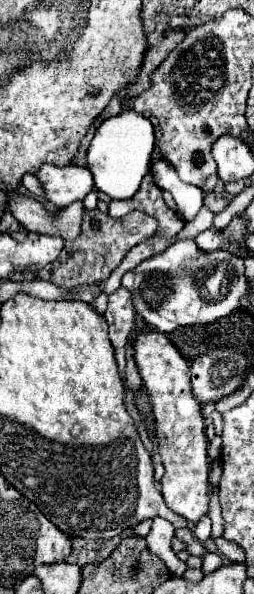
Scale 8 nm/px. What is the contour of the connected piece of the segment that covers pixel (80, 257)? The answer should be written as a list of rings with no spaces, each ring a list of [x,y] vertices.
[[[84,209],[80,235],[72,241],[66,241],[60,257],[54,263],[48,263],[46,267],[36,271],[36,277],[64,289],[74,289],[78,285],[92,285],[104,281],[110,277],[110,273],[120,265],[120,261],[134,245],[142,243],[144,239],[150,239],[154,233],[156,233],[156,219],[152,219],[146,213],[132,211],[120,219],[114,219],[106,213],[100,213],[98,209],[92,211]]]

